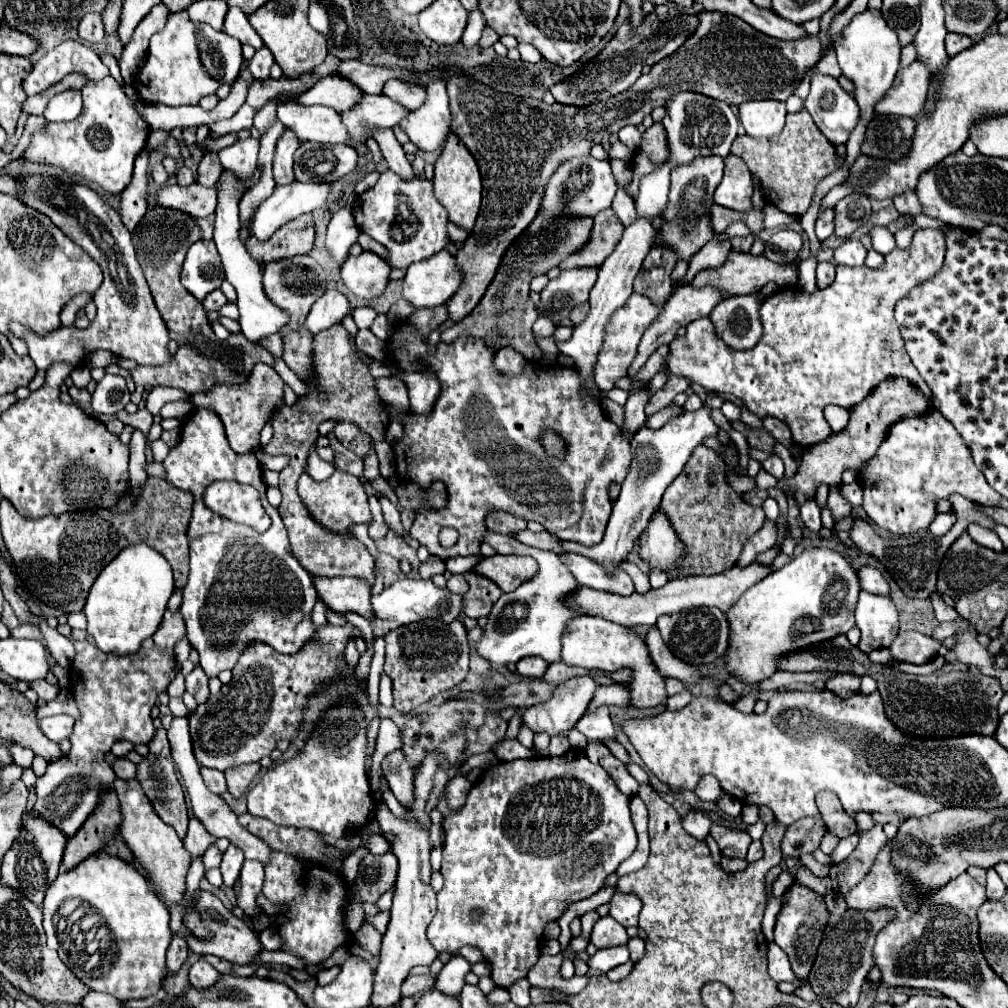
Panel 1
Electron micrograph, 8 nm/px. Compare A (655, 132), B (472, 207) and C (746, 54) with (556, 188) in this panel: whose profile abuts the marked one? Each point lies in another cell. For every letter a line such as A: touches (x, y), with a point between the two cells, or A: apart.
A: apart
B: apart
C: touches (554, 172)

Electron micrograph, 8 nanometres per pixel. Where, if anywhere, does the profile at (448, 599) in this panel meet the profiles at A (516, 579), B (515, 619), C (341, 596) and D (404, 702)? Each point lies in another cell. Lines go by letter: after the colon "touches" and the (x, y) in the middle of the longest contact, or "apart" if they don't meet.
A: apart
B: apart
C: touches (372, 608)
D: touches (430, 618)

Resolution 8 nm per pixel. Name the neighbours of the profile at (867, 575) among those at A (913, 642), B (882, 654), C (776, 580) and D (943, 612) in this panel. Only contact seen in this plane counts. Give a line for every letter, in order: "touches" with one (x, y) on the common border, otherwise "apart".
A: apart
B: apart
C: touches (858, 579)
D: apart

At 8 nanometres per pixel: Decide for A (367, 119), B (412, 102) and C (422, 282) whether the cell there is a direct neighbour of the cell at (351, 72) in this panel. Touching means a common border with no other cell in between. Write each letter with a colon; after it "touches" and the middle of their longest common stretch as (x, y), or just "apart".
A: touches (372, 94)
B: touches (388, 80)
C: apart

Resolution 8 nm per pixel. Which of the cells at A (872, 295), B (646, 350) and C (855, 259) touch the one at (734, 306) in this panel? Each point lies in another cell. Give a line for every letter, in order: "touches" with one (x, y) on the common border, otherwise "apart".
A: touches (735, 349)
B: touches (715, 305)
C: apart

